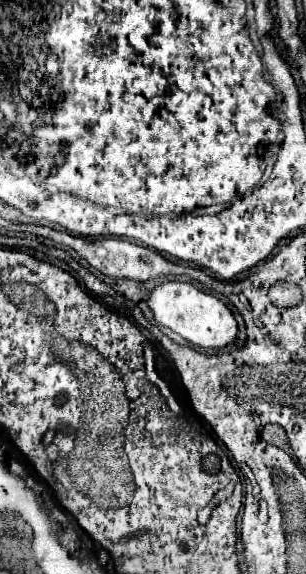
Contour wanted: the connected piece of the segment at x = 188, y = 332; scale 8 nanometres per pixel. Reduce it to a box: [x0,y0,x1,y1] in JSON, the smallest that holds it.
[147,280,237,350]

